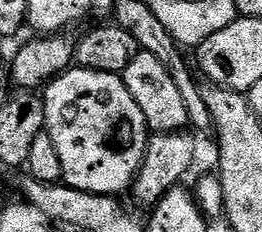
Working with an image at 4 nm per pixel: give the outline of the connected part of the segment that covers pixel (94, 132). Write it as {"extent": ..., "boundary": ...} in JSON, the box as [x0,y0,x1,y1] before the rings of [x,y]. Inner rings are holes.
{"extent":[42,67,149,195],"boundary":[[[72,67],[67,72],[60,73],[46,86],[42,99],[47,120],[45,132],[53,139],[53,147],[57,147],[57,156],[61,159],[62,184],[77,191],[108,195],[126,194],[143,166],[149,130],[145,115],[141,115],[141,107],[133,103],[133,95],[129,95],[122,76],[118,73]]]}

